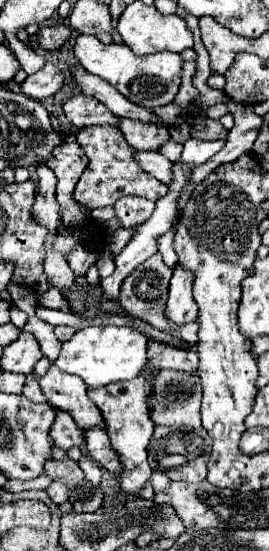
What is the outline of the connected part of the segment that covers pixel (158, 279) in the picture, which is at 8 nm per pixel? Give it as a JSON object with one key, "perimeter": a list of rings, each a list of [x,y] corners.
{"perimeter":[[[156,253],[152,255],[146,263],[142,263],[142,267],[138,267],[134,273],[130,273],[124,283],[122,283],[122,291],[120,291],[120,307],[124,309],[124,313],[142,319],[146,323],[150,323],[152,327],[172,333],[174,337],[188,341],[192,345],[198,343],[198,323],[188,323],[184,327],[174,327],[172,323],[168,323],[164,319],[164,307],[166,307],[166,297],[168,297],[168,281],[172,277],[172,269],[166,267],[166,263],[162,261],[162,255]]]}

